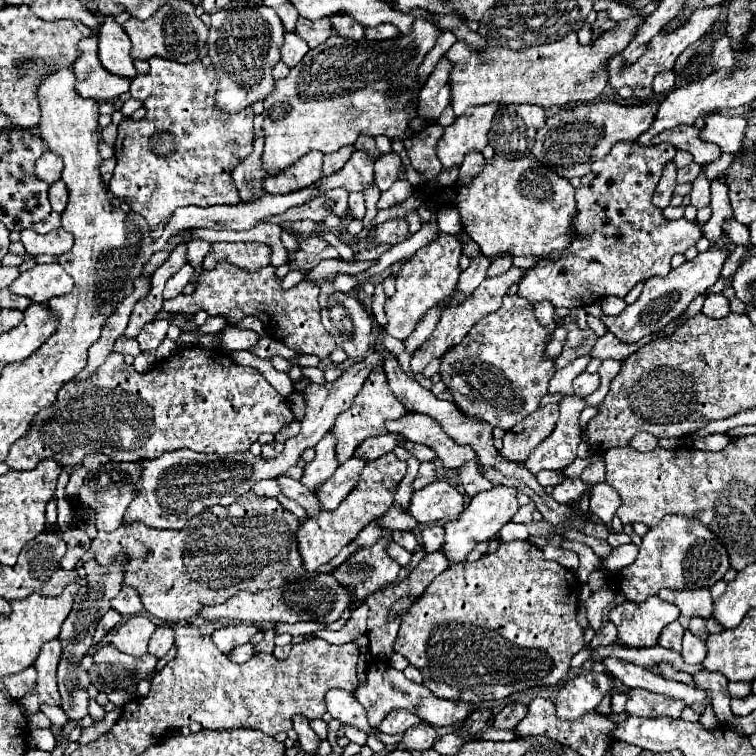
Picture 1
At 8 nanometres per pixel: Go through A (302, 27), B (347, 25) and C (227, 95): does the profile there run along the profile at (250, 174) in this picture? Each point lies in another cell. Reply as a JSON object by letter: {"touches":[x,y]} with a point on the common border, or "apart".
{"A":"apart","B":"apart","C":"apart"}

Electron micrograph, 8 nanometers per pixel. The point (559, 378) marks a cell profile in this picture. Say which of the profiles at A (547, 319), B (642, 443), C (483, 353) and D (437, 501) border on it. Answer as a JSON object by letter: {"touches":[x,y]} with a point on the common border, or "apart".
{"A":"apart","B":"apart","C":{"touches":[549,382]},"D":"apart"}

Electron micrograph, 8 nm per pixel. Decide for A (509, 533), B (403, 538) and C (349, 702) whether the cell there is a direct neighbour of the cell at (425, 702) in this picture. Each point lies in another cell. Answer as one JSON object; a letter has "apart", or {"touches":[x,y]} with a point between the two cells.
{"A":"apart","B":"apart","C":{"touches":[364,708]}}

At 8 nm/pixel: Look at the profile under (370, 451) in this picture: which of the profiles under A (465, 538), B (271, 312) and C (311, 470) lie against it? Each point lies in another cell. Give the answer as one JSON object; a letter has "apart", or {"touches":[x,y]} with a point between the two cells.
{"A":"apart","B":"apart","C":"apart"}

